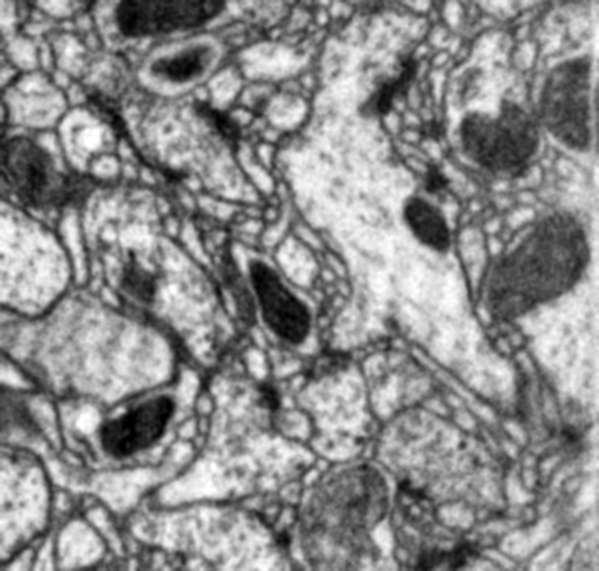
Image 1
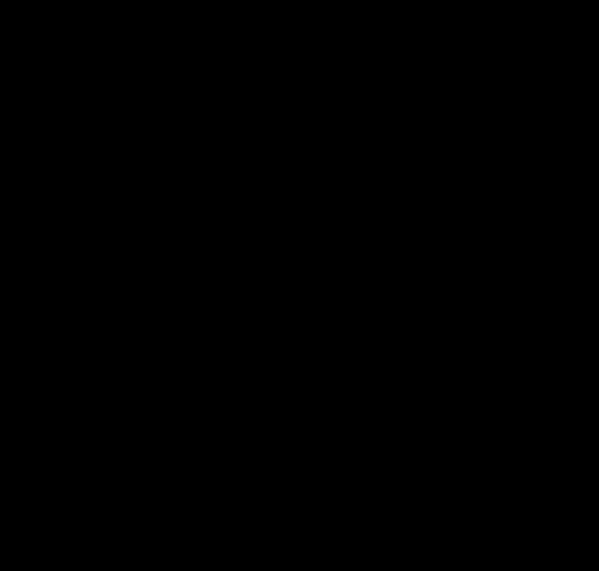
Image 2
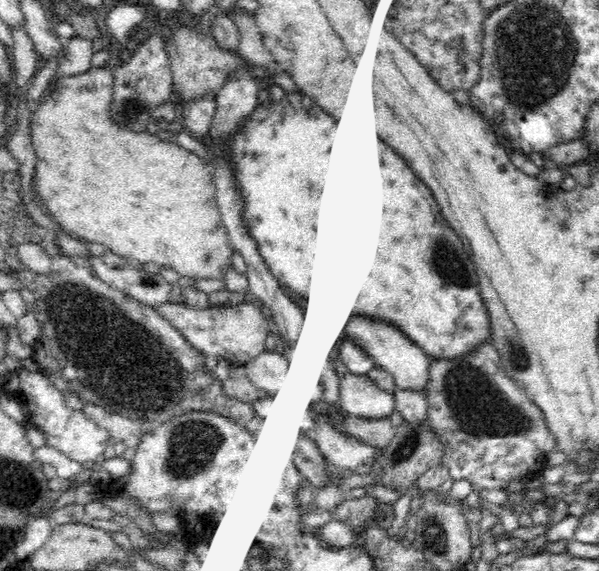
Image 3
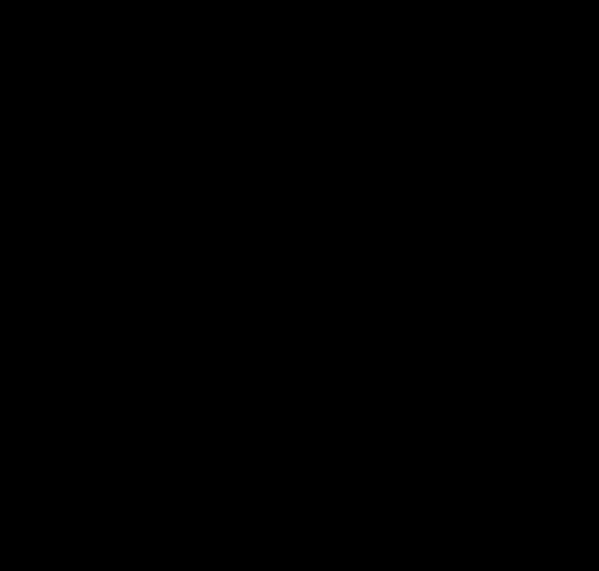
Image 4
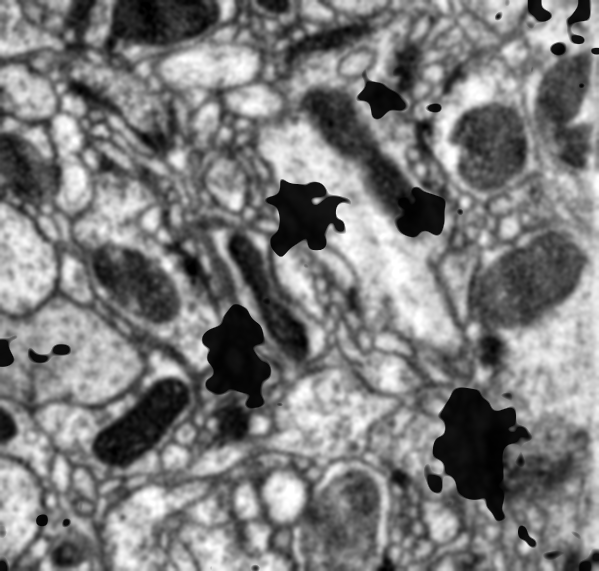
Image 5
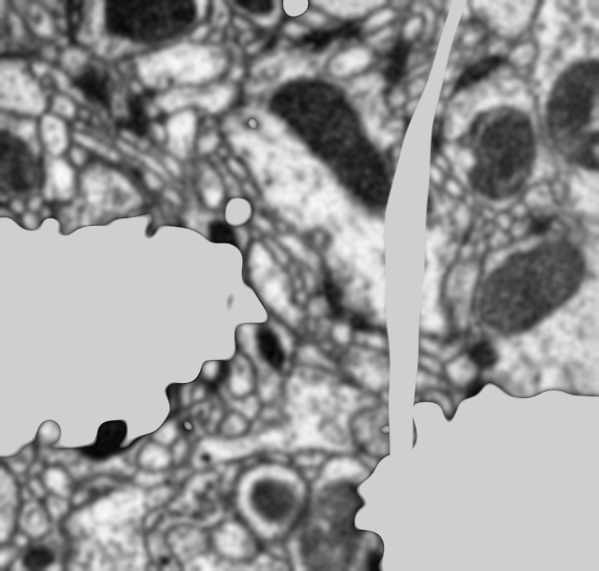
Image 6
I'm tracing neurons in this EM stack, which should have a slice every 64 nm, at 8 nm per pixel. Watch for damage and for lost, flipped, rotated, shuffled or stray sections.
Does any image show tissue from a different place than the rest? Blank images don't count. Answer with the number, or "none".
3

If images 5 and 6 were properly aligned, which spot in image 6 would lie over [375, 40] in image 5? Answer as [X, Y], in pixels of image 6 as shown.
[370, 39]

